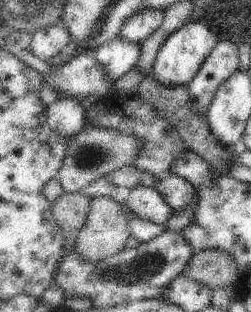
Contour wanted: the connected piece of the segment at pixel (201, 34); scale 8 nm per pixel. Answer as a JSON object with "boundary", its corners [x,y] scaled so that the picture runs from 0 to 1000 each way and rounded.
{"boundary":[[[805,67],[745,71],[657,138],[633,170],[614,240],[629,266],[673,279],[761,269],[777,247],[805,228],[809,208],[837,189],[841,170],[857,163],[876,138],[873,119]]]}

